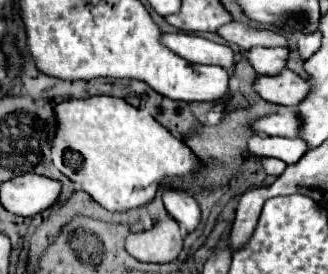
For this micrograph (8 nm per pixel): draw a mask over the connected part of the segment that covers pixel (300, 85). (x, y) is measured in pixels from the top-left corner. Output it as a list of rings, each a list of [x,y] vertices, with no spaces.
[[[283,68],[277,76],[257,74],[253,88],[263,100],[271,104],[297,106],[305,98],[305,92],[309,90],[309,82],[297,76],[295,72],[291,72],[289,68]]]

